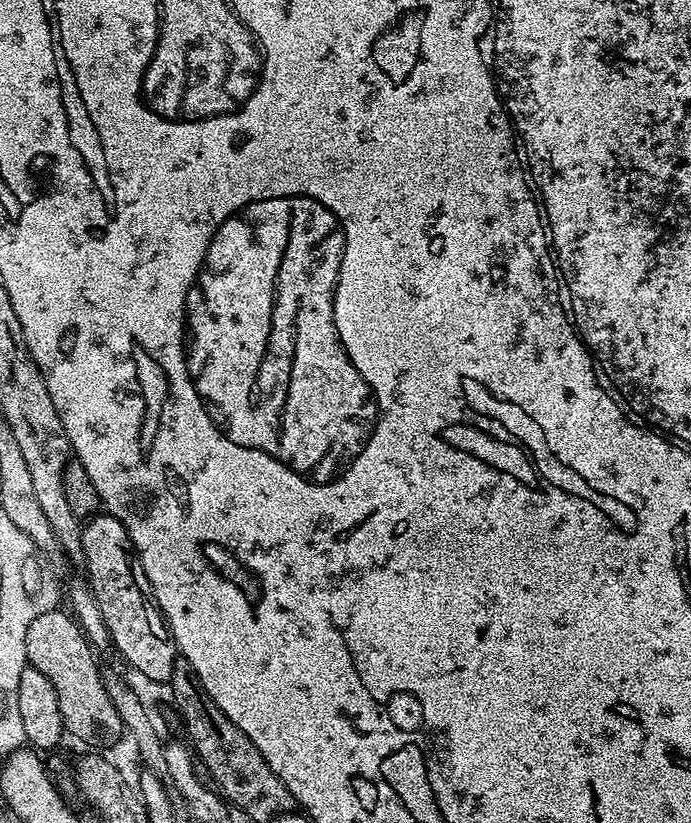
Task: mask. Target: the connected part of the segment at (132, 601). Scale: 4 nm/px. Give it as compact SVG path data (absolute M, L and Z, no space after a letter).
M97 514L87 521L82 528L82 546L84 547L83 571L88 571L86 583L92 589L94 598L98 598L98 610L102 610L102 618L106 618L106 630L110 630L112 648L120 651L120 656L136 672L141 672L148 680L156 684L167 685L174 674L174 666L178 659L176 641L168 631L168 622L160 613L160 607L152 599L152 587L146 578L146 570L142 570L142 562L132 544L130 534L118 518L107 514Z

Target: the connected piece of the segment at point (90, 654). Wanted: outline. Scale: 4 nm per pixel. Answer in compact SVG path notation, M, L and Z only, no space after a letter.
M41 610L34 622L30 622L30 630L26 630L28 662L50 678L58 694L58 710L62 710L65 733L88 744L84 746L89 749L108 750L104 748L118 743L120 735L123 737L126 731L114 703L110 702L102 671L96 665L97 653L84 637L80 625L67 611L64 612Z

